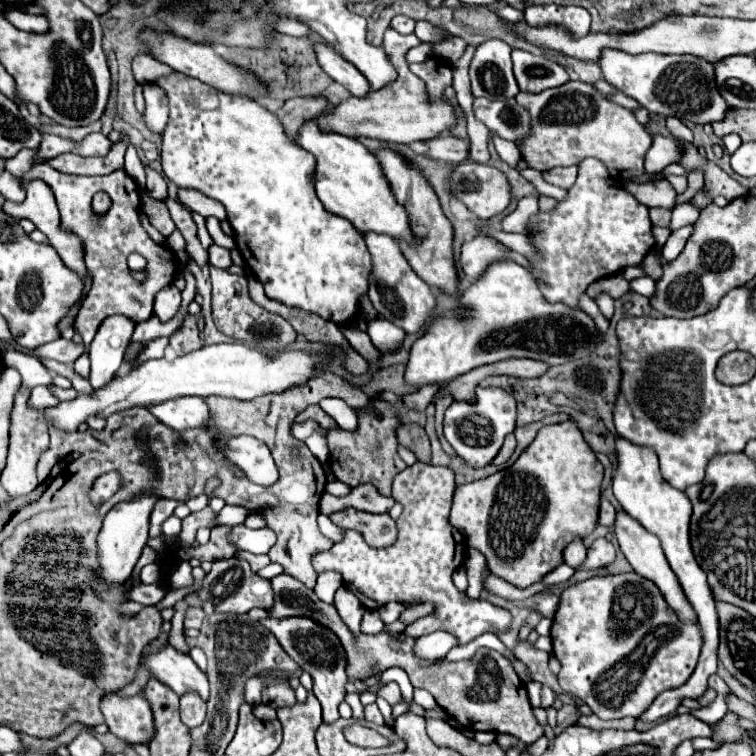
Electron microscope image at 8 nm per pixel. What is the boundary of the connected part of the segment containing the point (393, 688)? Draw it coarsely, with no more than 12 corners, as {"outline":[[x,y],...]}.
{"outline":[[387,682],[377,692],[391,706],[401,702],[401,690],[395,682]]}

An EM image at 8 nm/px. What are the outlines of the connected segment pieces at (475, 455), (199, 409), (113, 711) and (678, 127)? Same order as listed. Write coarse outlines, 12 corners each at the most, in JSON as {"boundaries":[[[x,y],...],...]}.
{"boundaries":[[[501,388],[453,402],[445,438],[473,468],[487,466],[515,428]],[[185,396],[149,412],[179,432],[211,428],[205,398]],[[107,694],[109,730],[131,746],[153,738],[153,710],[143,696]],[[667,118],[673,136],[693,142],[693,132],[677,118]]]}

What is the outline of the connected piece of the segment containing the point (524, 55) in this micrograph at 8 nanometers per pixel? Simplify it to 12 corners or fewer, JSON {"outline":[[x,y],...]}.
{"outline":[[525,50],[511,52],[521,92],[569,80],[563,66]]}

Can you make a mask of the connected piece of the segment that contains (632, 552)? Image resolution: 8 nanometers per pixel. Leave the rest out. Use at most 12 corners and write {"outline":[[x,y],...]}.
{"outline":[[617,512],[615,530],[637,574],[661,590],[681,622],[697,624],[663,550],[629,514]]}

